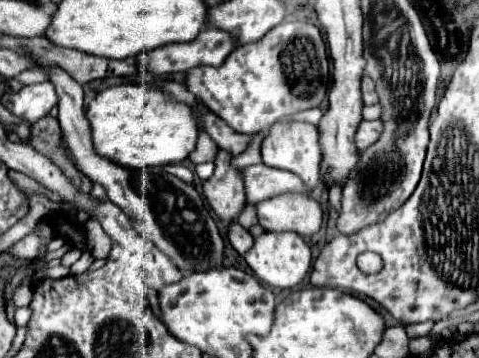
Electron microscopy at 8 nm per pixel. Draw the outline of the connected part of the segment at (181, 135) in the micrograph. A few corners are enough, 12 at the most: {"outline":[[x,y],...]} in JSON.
{"outline":[[138,83],[86,109],[94,153],[124,169],[184,161],[188,105]]}

